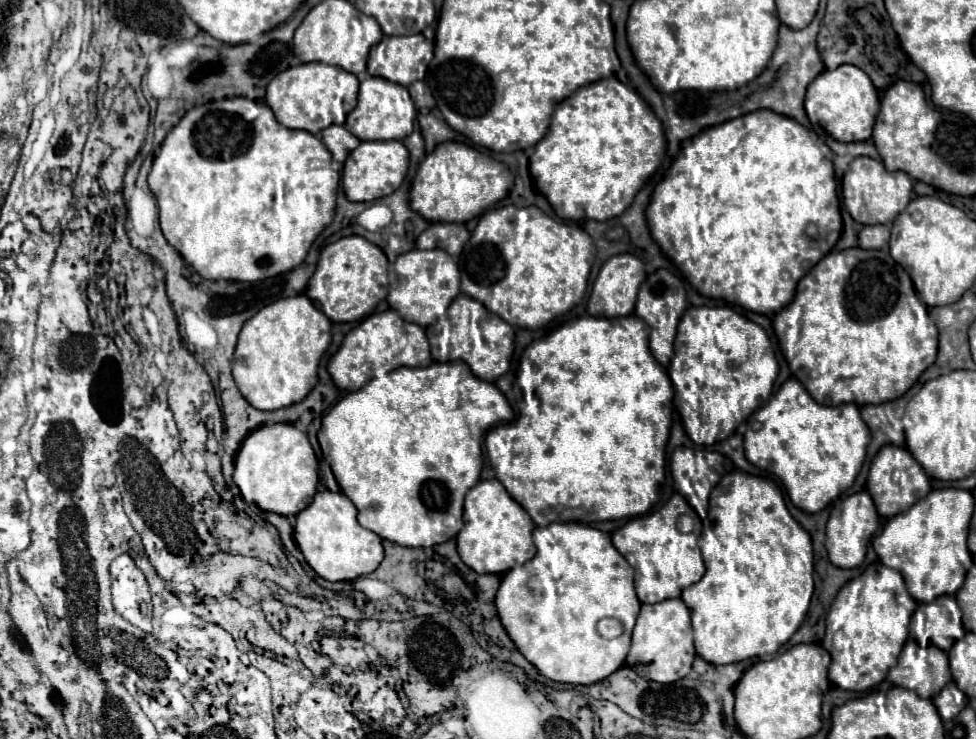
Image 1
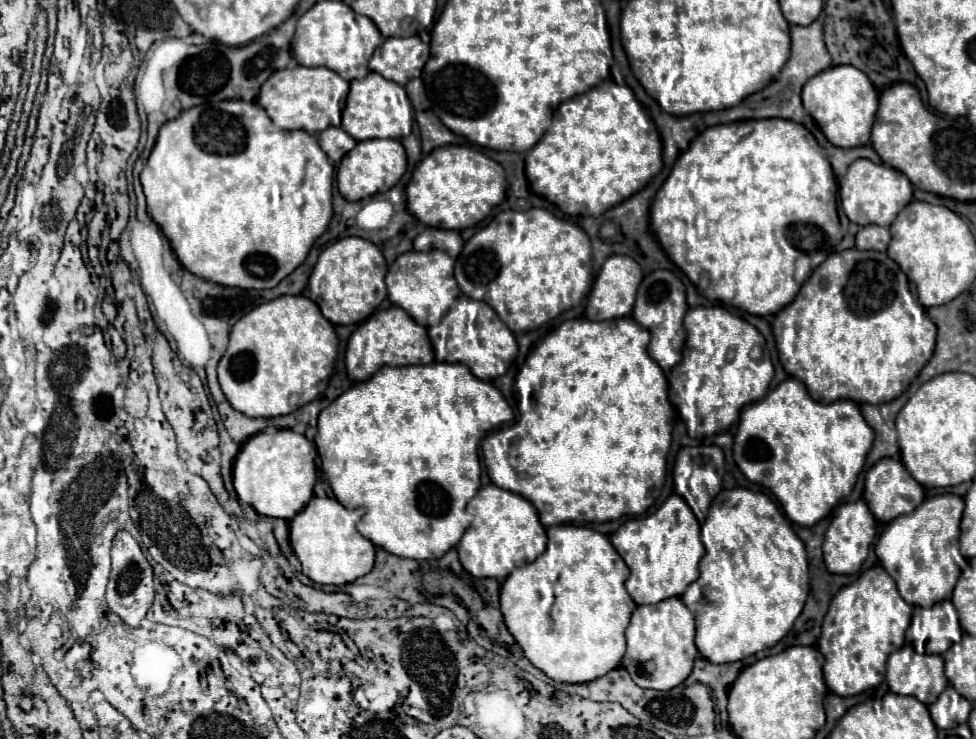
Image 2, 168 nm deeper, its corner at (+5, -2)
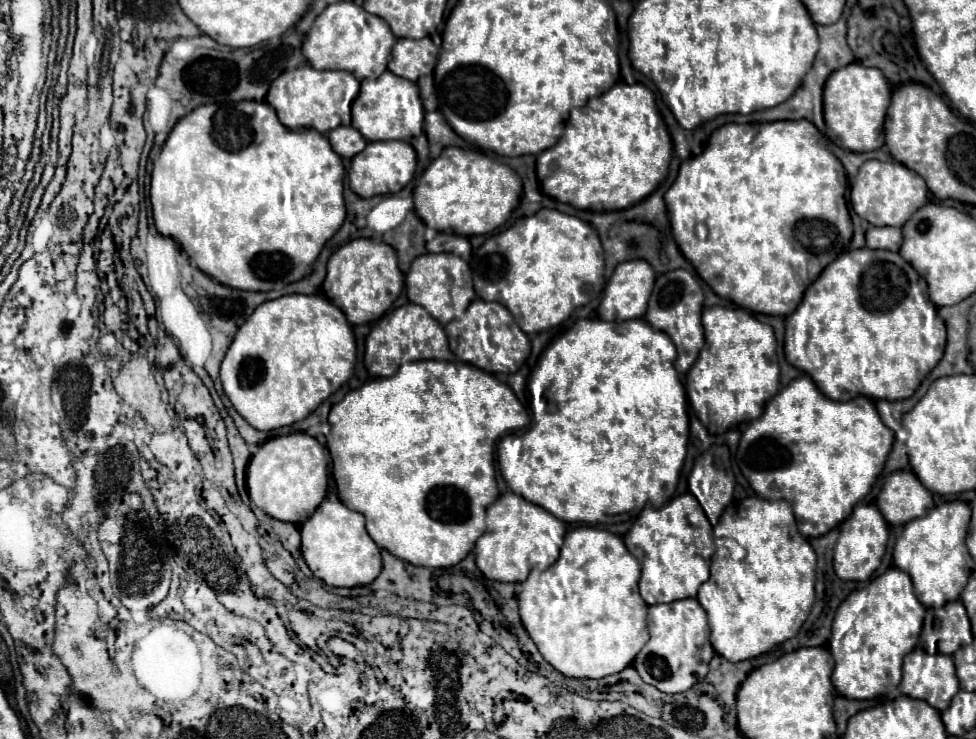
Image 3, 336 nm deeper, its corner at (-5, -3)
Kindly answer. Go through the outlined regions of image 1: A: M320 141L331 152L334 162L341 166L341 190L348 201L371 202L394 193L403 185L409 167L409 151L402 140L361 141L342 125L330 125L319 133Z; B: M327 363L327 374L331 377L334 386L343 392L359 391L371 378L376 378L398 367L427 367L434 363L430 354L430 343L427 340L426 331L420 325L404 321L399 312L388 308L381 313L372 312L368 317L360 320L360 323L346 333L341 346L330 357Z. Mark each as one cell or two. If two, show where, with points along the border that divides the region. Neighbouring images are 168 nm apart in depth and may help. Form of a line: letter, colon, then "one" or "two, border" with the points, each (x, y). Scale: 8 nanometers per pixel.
A: two, border (361, 141), (349, 154), (340, 165)
B: one

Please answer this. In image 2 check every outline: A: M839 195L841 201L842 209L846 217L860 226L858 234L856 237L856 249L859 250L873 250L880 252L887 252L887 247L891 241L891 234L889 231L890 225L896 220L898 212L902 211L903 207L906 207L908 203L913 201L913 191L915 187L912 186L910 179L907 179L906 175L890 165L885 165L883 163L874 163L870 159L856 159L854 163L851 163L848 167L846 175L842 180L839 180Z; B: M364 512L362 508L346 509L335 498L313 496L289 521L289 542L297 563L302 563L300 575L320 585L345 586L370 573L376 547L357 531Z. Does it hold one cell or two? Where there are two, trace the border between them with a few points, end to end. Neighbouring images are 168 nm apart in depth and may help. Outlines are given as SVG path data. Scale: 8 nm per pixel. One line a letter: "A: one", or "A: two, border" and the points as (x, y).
A: two, border (860, 226), (877, 224), (888, 228)
B: one

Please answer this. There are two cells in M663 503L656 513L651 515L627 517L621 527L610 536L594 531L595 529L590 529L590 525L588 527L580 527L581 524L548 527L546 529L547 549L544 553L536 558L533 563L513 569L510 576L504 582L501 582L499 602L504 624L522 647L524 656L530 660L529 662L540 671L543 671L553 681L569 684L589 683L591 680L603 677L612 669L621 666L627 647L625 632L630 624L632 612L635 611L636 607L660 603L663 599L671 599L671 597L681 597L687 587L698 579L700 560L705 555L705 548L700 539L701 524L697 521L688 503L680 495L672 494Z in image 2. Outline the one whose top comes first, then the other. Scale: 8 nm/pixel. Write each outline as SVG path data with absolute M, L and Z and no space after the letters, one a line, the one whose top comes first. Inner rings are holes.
M677 494L670 495L663 503L656 513L651 515L627 517L621 527L609 536L615 551L622 556L630 571L625 587L637 606L660 603L663 599L671 597L681 597L687 587L698 579L700 560L705 555L705 548L700 539L701 524L688 503Z
M581 524L574 525L554 525L546 529L547 534L547 549L536 558L533 563L523 565L513 569L510 576L501 582L500 589L500 608L503 616L504 624L510 630L510 634L518 642L524 652L524 656L528 658L530 663L543 671L550 679L559 683L589 683L591 680L603 677L606 673L612 671L616 667L621 666L621 661L626 652L627 641L625 639L625 632L630 624L632 612L635 611L637 605L634 603L632 597L628 594L625 587L625 582L630 576L630 571L622 556L615 551L615 547L609 541L609 536L606 536L595 529L588 527L580 527Z

